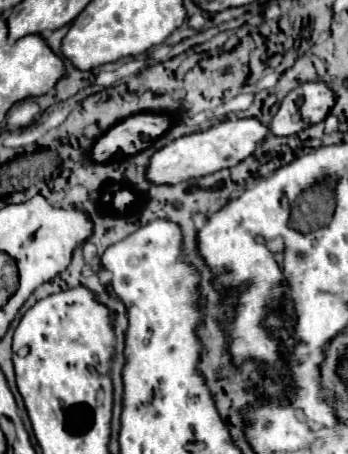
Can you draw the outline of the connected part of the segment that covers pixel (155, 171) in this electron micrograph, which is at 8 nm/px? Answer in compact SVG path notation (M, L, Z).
M242 118L242 120L226 120L220 122L204 132L196 132L196 134L188 134L182 136L174 142L170 142L168 146L160 148L154 152L154 156L150 158L148 170L146 170L146 180L162 186L174 186L192 178L200 178L212 172L218 172L222 168L232 168L238 162L242 162L244 158L248 158L254 148L258 146L258 142L262 142L268 136L268 128L258 122L256 118Z

